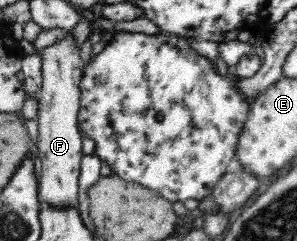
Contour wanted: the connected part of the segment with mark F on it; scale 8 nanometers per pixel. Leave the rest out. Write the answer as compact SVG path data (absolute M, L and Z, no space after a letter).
M67 32L62 38L57 39L41 49L32 49L32 53L41 58L42 85L39 92L39 117L37 130L37 156L41 161L41 178L39 178L38 192L44 200L51 205L72 205L78 203L79 174L81 172L81 159L83 156L82 140L79 135L79 81L81 80L82 69L86 63L81 56L79 41Z

